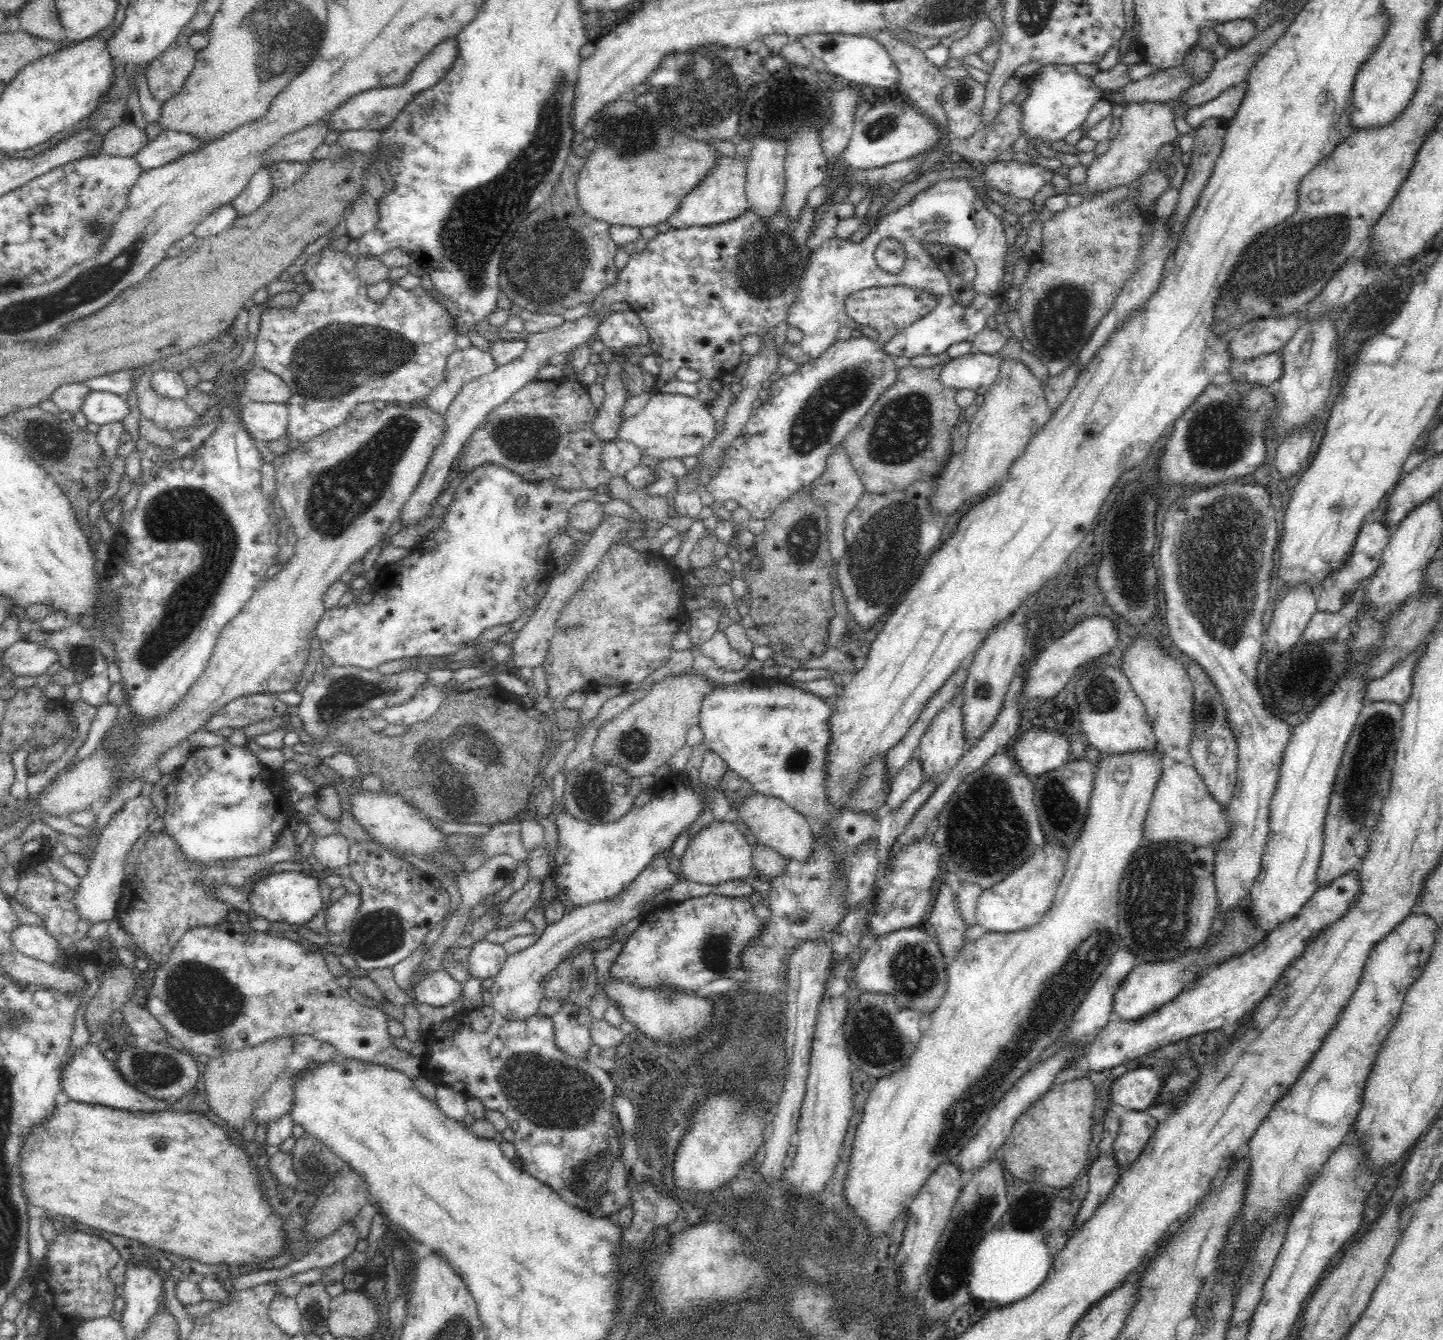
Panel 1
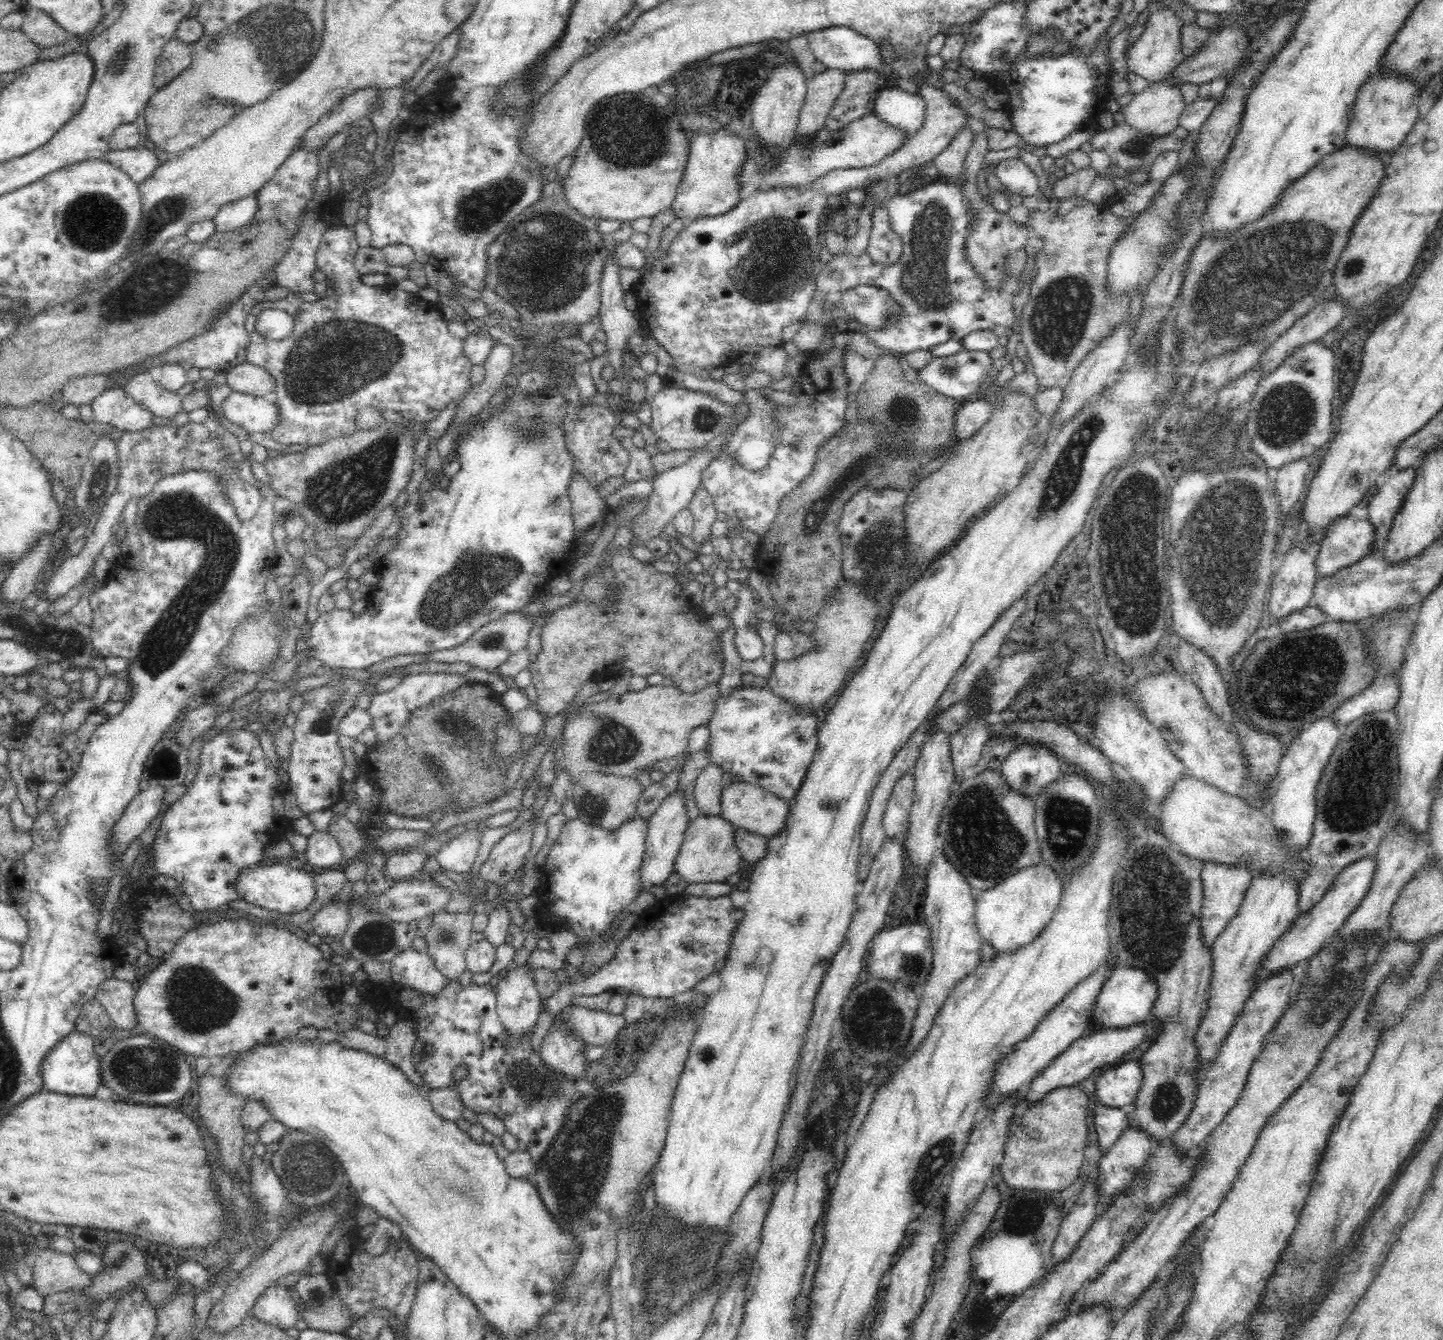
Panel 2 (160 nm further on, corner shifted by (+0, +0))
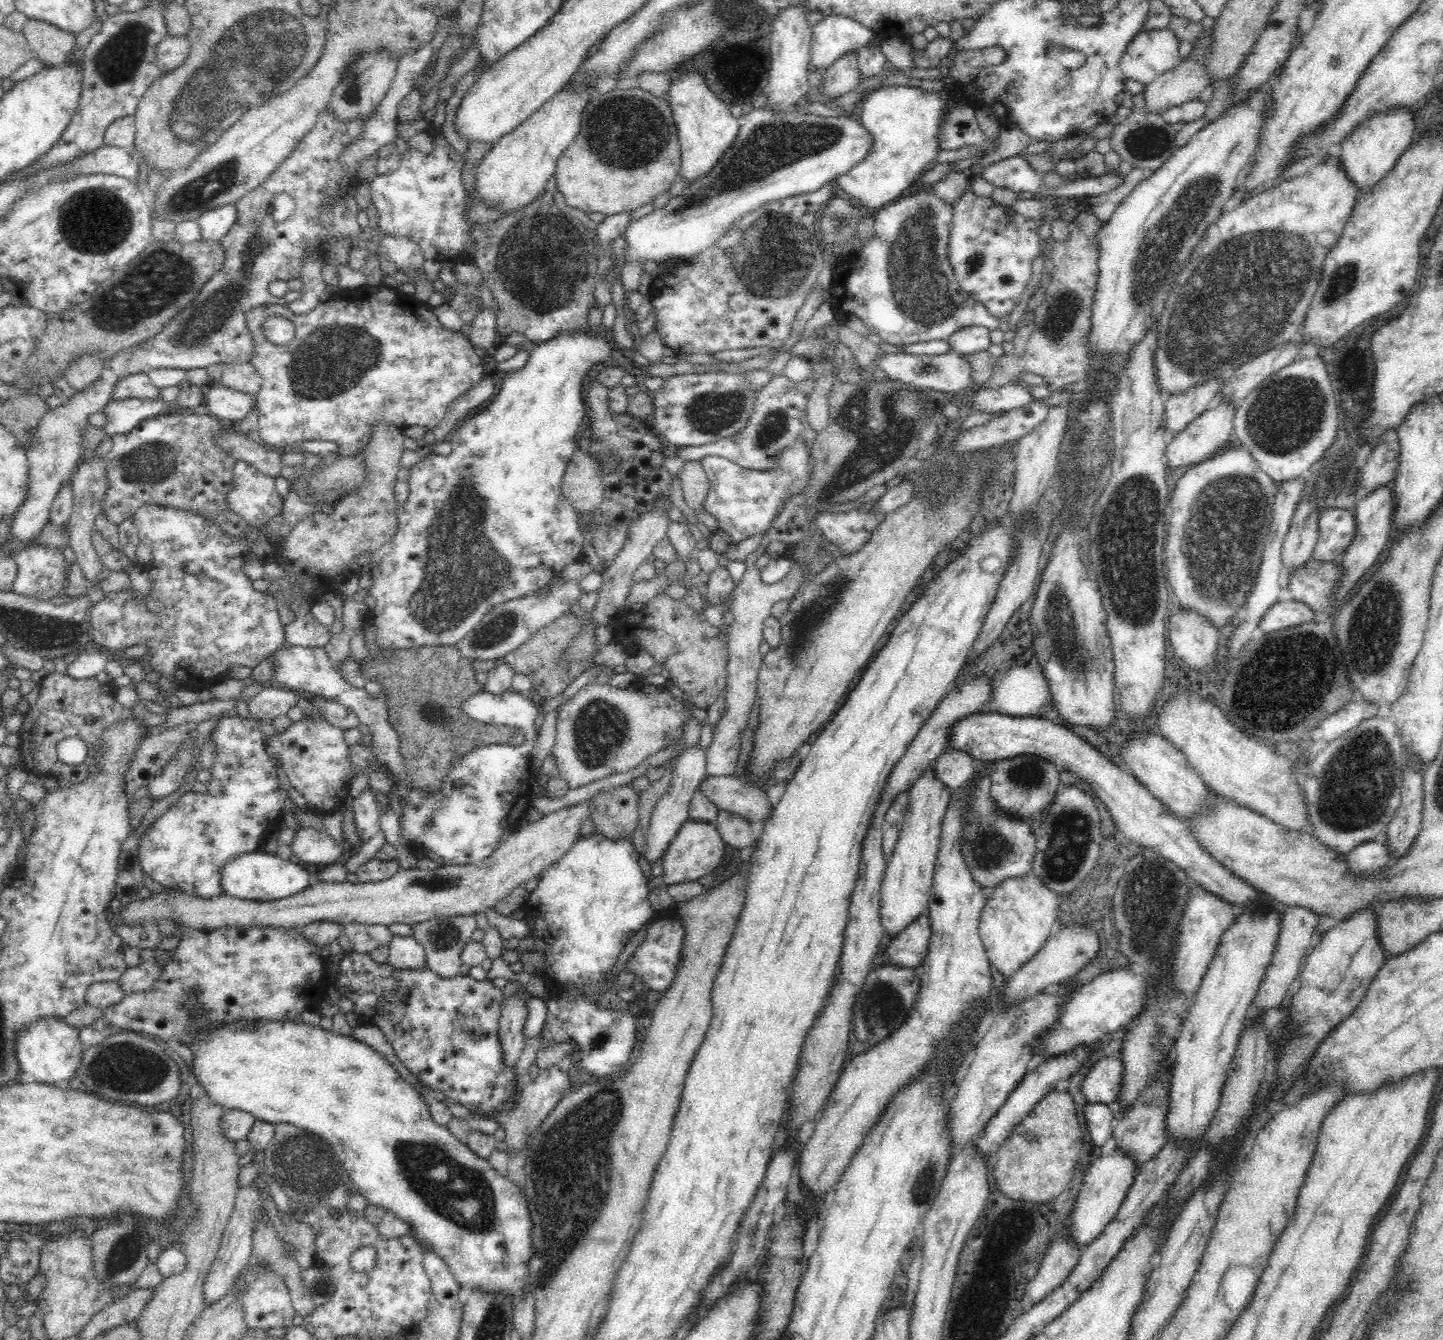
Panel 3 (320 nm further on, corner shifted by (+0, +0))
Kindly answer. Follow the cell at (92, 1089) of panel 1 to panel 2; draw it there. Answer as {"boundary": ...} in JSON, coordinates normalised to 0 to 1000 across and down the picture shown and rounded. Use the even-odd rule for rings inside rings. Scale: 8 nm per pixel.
{"boundary":[[[53,768],[44,775],[42,775],[39,781],[36,781],[36,784],[28,793],[26,798],[29,804],[29,813],[50,818],[64,818],[65,813],[71,809],[71,805],[69,805],[68,788],[64,783],[64,776],[64,774],[54,770]]]}

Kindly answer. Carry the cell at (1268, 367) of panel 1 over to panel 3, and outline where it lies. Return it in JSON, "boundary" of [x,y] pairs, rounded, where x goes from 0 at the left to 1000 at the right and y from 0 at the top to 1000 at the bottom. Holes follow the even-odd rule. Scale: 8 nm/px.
{"boundary":[[[850,301],[841,302],[837,307],[827,313],[826,316],[821,322],[818,322],[814,326],[807,334],[807,348],[810,351],[818,351],[818,348],[821,348],[820,351],[832,346],[835,341],[841,338],[843,338],[848,334],[852,332],[852,329],[854,327],[856,304]]]}

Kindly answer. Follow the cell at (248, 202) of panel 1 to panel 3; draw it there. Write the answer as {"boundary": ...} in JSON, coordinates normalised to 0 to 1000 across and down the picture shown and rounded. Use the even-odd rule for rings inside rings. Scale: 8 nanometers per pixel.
{"boundary":[[[162,151],[143,157],[143,158],[140,158],[136,163],[140,180],[152,179],[157,172],[159,172],[161,166],[164,166],[164,154],[162,154]]]}

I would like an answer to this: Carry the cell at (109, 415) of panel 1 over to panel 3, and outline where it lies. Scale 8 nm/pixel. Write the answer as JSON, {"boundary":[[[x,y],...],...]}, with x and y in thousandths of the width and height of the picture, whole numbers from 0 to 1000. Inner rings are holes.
{"boundary":[[[89,297],[76,300],[71,306],[73,309],[73,322],[78,325],[91,322],[97,315],[122,305],[121,301],[112,299]]]}

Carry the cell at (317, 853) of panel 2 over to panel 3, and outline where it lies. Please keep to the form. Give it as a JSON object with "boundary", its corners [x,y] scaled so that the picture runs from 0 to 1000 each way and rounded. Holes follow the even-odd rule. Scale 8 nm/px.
{"boundary":[[[208,616],[204,621],[202,636],[208,640],[209,646],[227,646],[236,642],[237,630],[233,630],[226,620]]]}

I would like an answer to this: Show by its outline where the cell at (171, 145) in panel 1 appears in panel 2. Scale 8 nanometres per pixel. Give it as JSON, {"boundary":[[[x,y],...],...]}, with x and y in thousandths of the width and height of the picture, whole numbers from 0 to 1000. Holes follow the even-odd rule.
{"boundary":[[[87,110],[86,112],[75,112],[70,118],[83,125],[94,138],[98,137],[110,125],[107,113],[100,110]]]}

